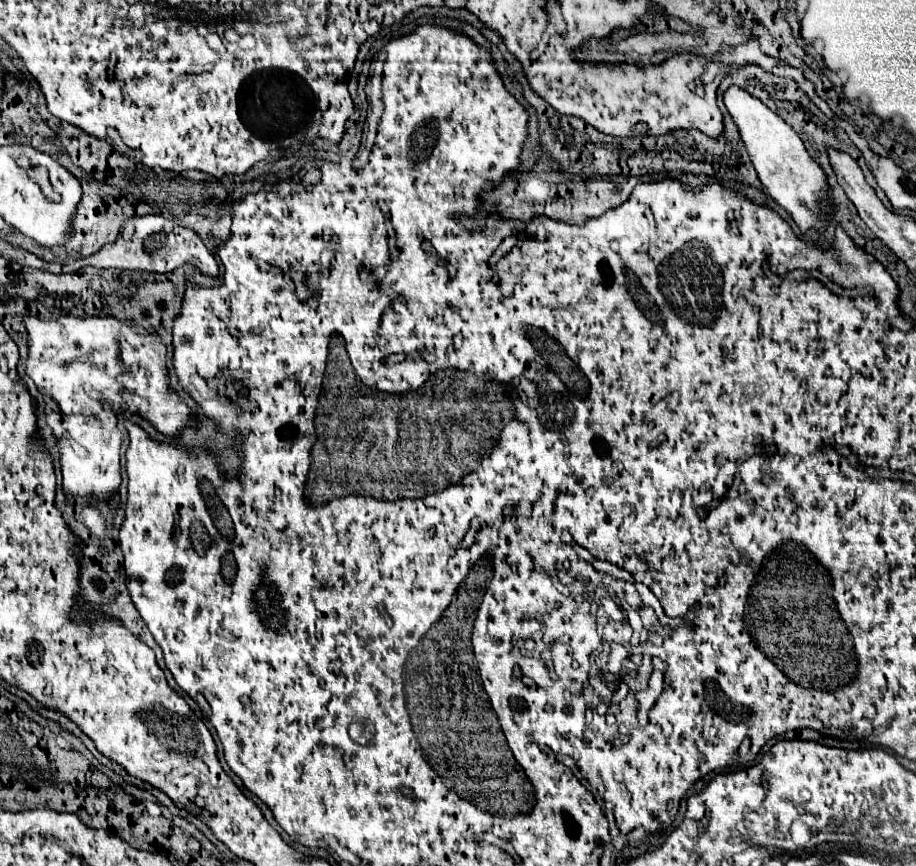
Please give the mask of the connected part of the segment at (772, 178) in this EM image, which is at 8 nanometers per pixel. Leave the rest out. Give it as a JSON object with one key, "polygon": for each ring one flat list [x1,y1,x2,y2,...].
{"polygon":[[729,86,723,94,723,102,739,130,739,136,767,194,793,216,801,232,807,232,809,228,823,228,831,212,827,202,827,178,821,166,809,158,797,132,783,118,773,114,759,98,751,96,739,86]]}

